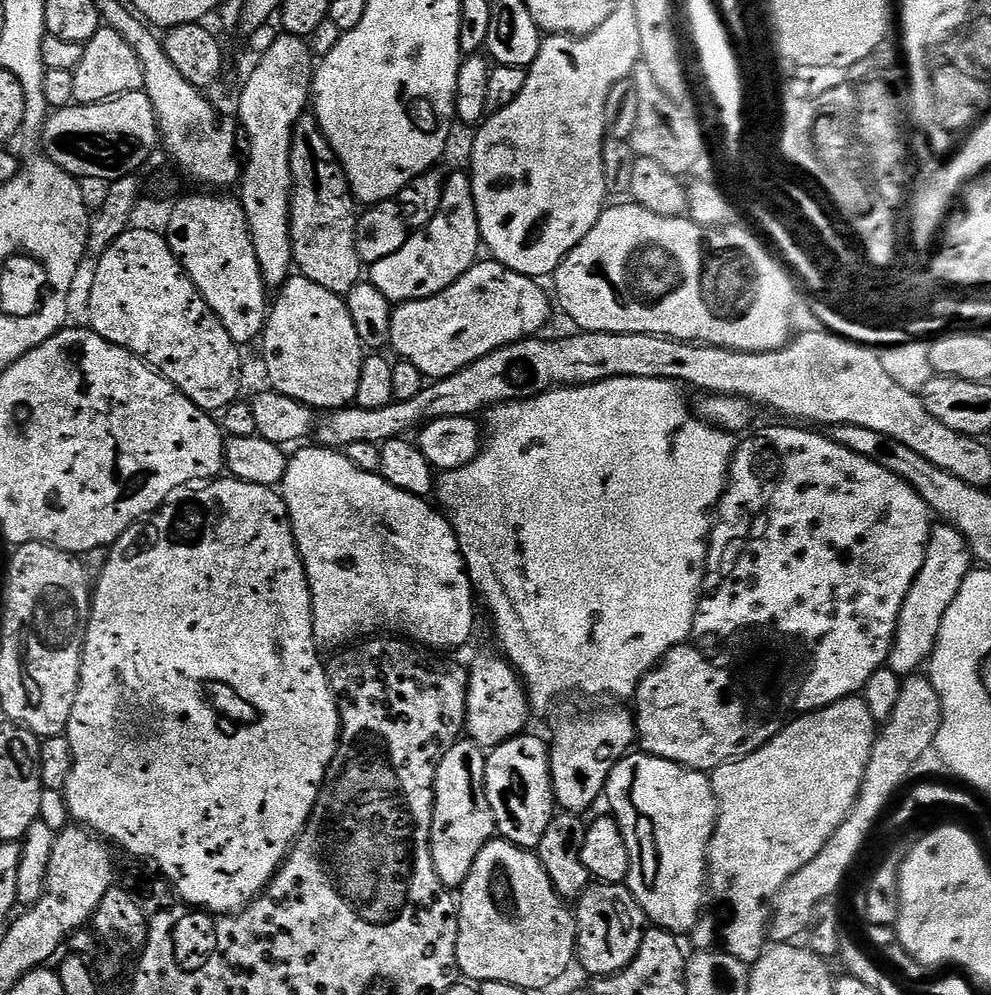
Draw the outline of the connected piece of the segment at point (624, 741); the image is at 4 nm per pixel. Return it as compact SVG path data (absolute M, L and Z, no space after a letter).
M608 708L605 712L592 712L589 716L580 716L577 720L568 720L550 739L548 761L552 775L552 794L556 803L565 813L584 814L584 811L605 795L608 787L608 775L621 758L629 755L631 744L637 743L636 722L631 711L623 712L620 708Z

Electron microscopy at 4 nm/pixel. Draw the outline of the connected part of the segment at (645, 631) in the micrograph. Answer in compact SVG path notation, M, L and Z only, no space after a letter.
M623 376L623 377L622 377L622 378L610 378L610 379L609 379L609 380L599 380L599 381L598 381L598 382L594 382L594 383L593 383L593 384L577 384L577 385L575 385L575 386L561 386L561 387L559 387L559 388L549 388L549 389L548 389L548 391L546 391L546 392L539 392L539 394L538 394L538 395L537 395L537 396L533 396L533 397L531 397L531 398L529 398L529 399L526 399L526 400L511 400L511 401L510 401L510 402L506 402L506 403L505 403L505 404L494 404L494 405L492 405L492 407L491 407L491 408L489 408L489 409L487 409L487 411L485 411L485 412L484 412L484 413L483 413L483 416L482 416L482 428L483 428L483 431L484 431L484 432L485 432L485 433L486 433L486 439L485 439L485 440L484 440L484 441L483 441L483 444L482 444L482 447L481 447L481 450L480 450L480 453L479 453L479 454L478 454L478 458L474 458L474 462L470 462L470 463L469 463L469 464L467 464L467 465L466 465L466 466L462 466L462 467L461 467L461 468L459 468L459 469L458 469L458 470L454 470L454 471L453 471L453 472L445 472L445 473L443 473L443 475L441 475L441 476L440 476L440 477L439 477L439 480L438 480L438 496L439 496L439 492L440 492L440 504L441 504L441 505L440 505L440 504L439 504L439 507L440 507L440 508L441 508L441 509L442 509L442 511L443 511L443 513L444 513L444 515L445 515L445 516L447 516L447 517L448 517L448 520L449 520L449 522L451 522L451 523L452 523L452 528L453 528L453 530L454 530L454 531L456 531L456 537L457 537L457 538L458 538L458 542L459 542L459 543L460 543L460 552L461 552L461 554L463 554L463 555L464 555L464 564L465 564L465 565L466 565L466 566L467 566L467 567L468 567L468 576L469 576L469 577L470 577L470 579L471 579L471 580L472 580L472 587L473 587L473 589L475 589L475 591L476 591L476 592L477 592L477 593L478 593L478 596L479 596L479 599L480 599L480 600L481 600L481 601L482 601L482 604L483 604L483 600L482 600L482 599L484 599L484 604L485 604L485 606L486 606L486 607L488 607L488 612L489 612L489 614L490 614L490 615L492 615L492 628L493 628L493 630L494 630L494 631L496 631L496 640L497 640L497 642L498 642L498 643L500 643L500 648L501 648L501 649L500 649L500 648L499 648L499 651L500 651L500 652L501 652L501 653L502 653L502 655L503 655L503 657L504 657L504 659L505 659L505 660L507 660L507 661L508 661L508 663L509 663L509 664L511 664L511 665L512 665L512 667L513 667L513 668L515 668L515 670L516 670L516 673L517 673L517 674L518 674L518 675L520 675L520 679L521 679L521 680L523 680L523 682L524 682L524 688L525 688L525 690L527 690L527 692L528 692L528 703L529 703L529 705L531 705L531 707L532 707L532 708L533 708L533 709L535 709L535 711L536 711L536 708L537 708L537 710L538 710L538 711L540 711L540 712L544 712L544 711L546 711L546 710L547 710L547 708L548 708L548 707L550 707L550 706L551 706L551 704L552 704L552 703L554 703L554 702L555 702L555 700L556 700L556 699L558 699L558 698L559 698L559 696L564 696L564 695L566 695L566 694L567 694L567 692L581 692L581 694L582 694L582 695L584 695L584 696L608 696L608 695L612 695L612 696L617 696L617 698L618 698L618 699L620 699L620 700L628 700L628 701L631 701L631 700L632 700L632 699L633 699L633 697L635 697L635 695L636 695L636 687L638 687L638 686L639 686L639 684L641 684L641 682L642 682L642 681L644 681L644 675L646 675L646 674L647 674L647 672L650 672L650 671L652 671L652 669L653 669L653 668L655 668L655 667L656 667L656 665L657 665L657 664L659 664L659 663L660 663L660 661L661 661L661 660L663 660L663 658L664 658L664 655L665 655L665 654L666 654L666 653L667 653L667 652L669 652L669 650L670 650L670 649L671 649L671 648L677 648L677 646L678 646L678 645L679 645L679 644L683 644L683 643L685 643L685 641L687 641L687 640L688 640L688 639L689 639L689 637L691 637L691 636L692 636L692 627L693 627L693 626L694 626L694 614L695 614L695 613L696 613L696 607L697 607L697 606L698 606L698 605L699 605L699 602L700 602L700 597L701 597L701 589L702 589L702 588L703 588L703 586L704 586L704 576L705 576L705 568L706 568L706 566L707 566L707 562L708 562L708 545L709 545L709 543L710 543L710 541L711 541L711 539L712 539L712 529L713 529L713 523L714 523L714 513L715 513L715 512L716 512L716 511L717 511L717 508L718 508L718 507L719 507L719 506L720 506L720 500L721 500L721 498L723 498L723 497L724 497L724 490L725 490L725 488L727 488L727 486L728 486L728 482L729 482L729 479L730 479L730 473L731 473L731 471L732 471L732 458L733 458L733 456L735 456L735 454L736 454L736 450L737 450L737 447L738 447L738 440L737 440L737 437L736 437L736 436L735 436L735 435L733 435L733 433L730 433L730 432L726 432L726 431L724 431L724 429L723 429L723 428L713 428L713 427L711 427L711 426L709 426L709 425L707 425L707 424L705 424L705 423L704 423L704 421L703 421L703 420L701 420L701 419L700 419L700 417L699 417L699 415L697 415L697 413L696 413L696 412L695 412L695 411L693 411L693 409L692 409L692 412L691 412L691 410L690 410L690 409L688 409L688 404L687 404L687 402L686 402L686 401L684 401L684 396L683 396L683 394L682 394L682 393L680 393L680 392L683 392L683 391L682 391L682 388L681 388L681 385L679 385L679 384L677 384L677 383L676 383L676 381L674 381L674 380L659 380L659 379L658 379L658 378L626 378L626 377L625 377L625 376Z

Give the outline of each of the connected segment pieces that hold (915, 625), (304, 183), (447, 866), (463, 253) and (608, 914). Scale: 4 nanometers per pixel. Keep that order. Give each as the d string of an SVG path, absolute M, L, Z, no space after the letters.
M941 523L933 527L922 570L918 570L906 594L906 602L896 623L892 653L888 656L887 667L894 669L901 678L919 673L923 669L920 667L923 664L925 667L931 661L932 651L938 642L938 634L942 630L942 618L946 618L950 602L958 598L958 590L962 590L962 582L966 582L968 573L973 571L973 568L974 557L963 534L951 524Z
M315 115L300 116L292 131L290 150L290 170L292 171L292 205L290 206L290 234L292 235L292 263L299 275L310 282L318 282L322 290L330 290L335 296L347 297L356 284L361 283L362 265L356 249L356 218L358 207L352 201L353 189L337 160L334 150L328 145Z
M461 738L442 758L436 771L436 801L432 811L432 857L434 870L445 888L458 890L474 866L474 858L497 835L494 814L484 785L485 749Z
M456 170L452 173L454 173L453 176L449 175L444 181L444 197L442 198L442 209L444 210L441 210L426 227L415 229L402 246L402 250L397 250L395 254L390 254L390 258L382 258L382 262L374 262L370 266L371 284L378 290L382 290L382 294L386 294L386 298L391 300L393 305L409 304L415 300L437 296L439 292L449 288L459 276L470 271L481 255L479 254L482 252L480 223L476 217L471 175L464 170Z
M589 883L587 890L580 893L580 899L575 901L574 915L578 964L581 964L592 975L592 978L613 976L614 973L621 972L638 954L646 931L646 917L636 899L632 897L631 890L624 884Z

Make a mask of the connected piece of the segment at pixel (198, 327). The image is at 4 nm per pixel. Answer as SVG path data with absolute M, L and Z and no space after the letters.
M132 228L124 232L122 238L118 238L118 242L114 242L114 246L110 246L105 252L99 253L99 262L97 273L94 279L94 288L91 291L90 302L90 327L92 331L97 332L99 336L106 342L116 344L119 348L126 348L129 352L141 358L147 358L153 365L162 367L162 374L179 392L186 394L198 407L209 414L219 413L221 410L228 409L235 404L240 392L240 352L241 349L233 344L230 334L222 326L222 322L210 310L210 306L202 298L202 294L194 286L194 282L184 273L184 268L177 260L176 255L170 250L167 239L161 233L151 232L150 230L142 230Z

